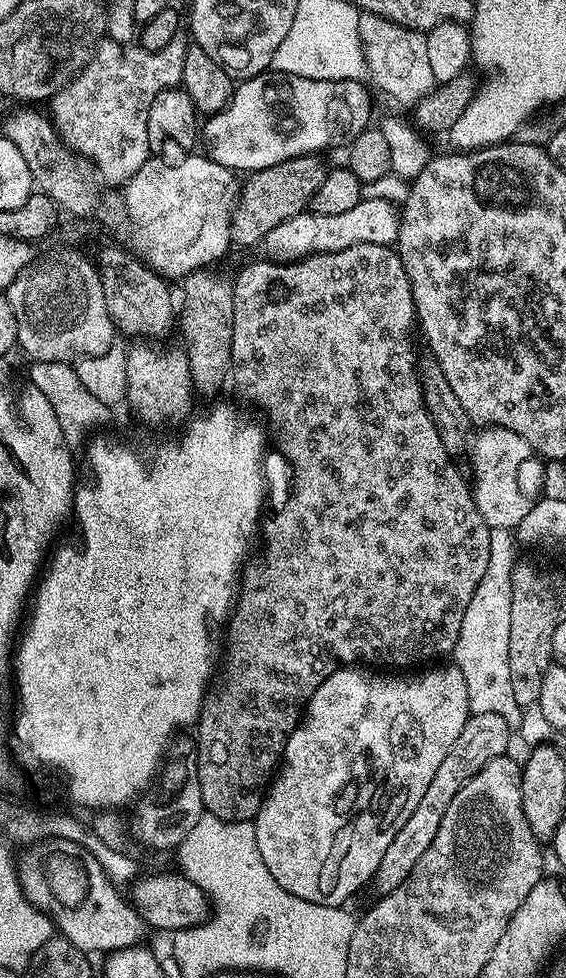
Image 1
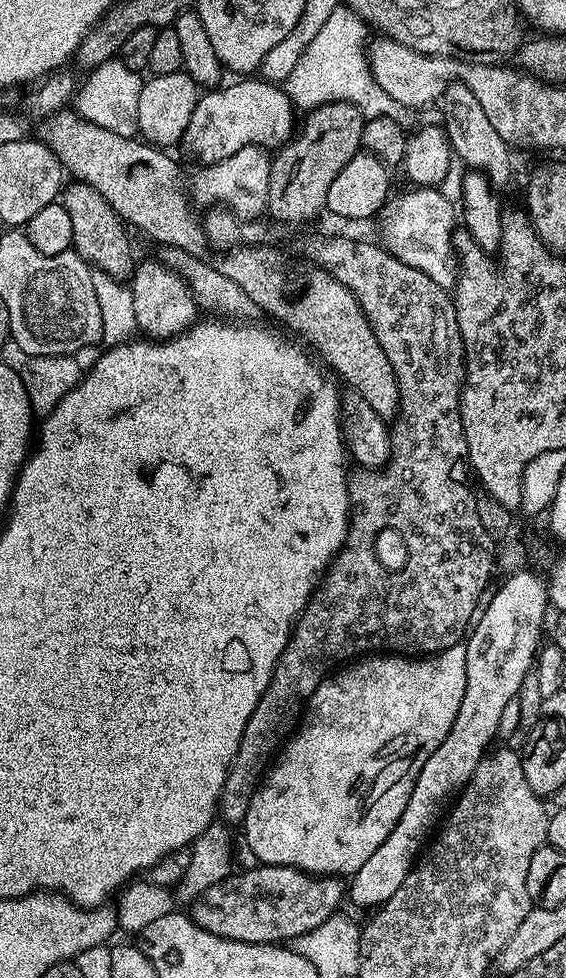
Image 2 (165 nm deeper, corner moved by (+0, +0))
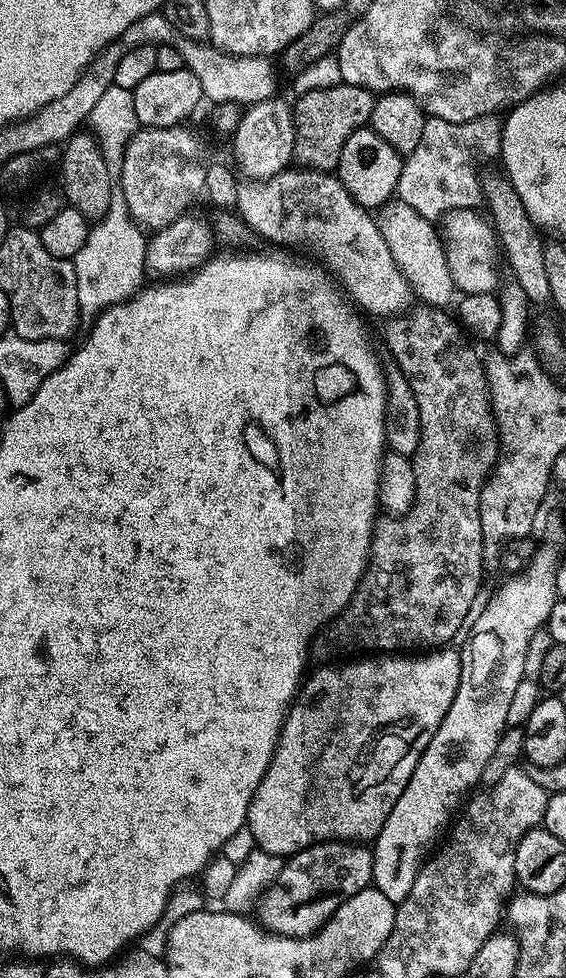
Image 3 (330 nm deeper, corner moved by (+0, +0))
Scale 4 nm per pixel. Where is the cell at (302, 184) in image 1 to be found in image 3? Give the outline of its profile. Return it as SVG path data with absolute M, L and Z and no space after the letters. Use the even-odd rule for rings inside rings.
M341 82L322 90L301 92L295 99L292 110L296 127L295 163L314 168L317 172L332 172L338 166L338 158L342 158L342 146L346 146L346 138L371 121L376 96L357 84Z

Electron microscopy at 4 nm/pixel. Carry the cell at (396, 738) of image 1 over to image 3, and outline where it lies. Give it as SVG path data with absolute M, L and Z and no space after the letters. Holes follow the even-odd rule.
M448 646L439 650L428 650L423 654L376 654L371 658L349 660L352 660L349 664L332 664L329 668L320 668L313 676L311 673L301 683L296 699L293 700L288 716L284 720L270 766L262 782L258 782L258 790L254 790L246 826L254 834L257 849L266 851L268 854L291 858L294 853L301 852L311 844L322 844L326 840L375 841L386 818L390 818L390 810L394 810L394 802L398 802L402 790L406 790L406 782L410 782L410 774L414 774L414 766L418 766L418 758L422 758L422 750L430 746L430 738L434 738L434 730L442 726L442 718L446 718L446 710L450 710L454 702L454 694L458 694L460 652Z

